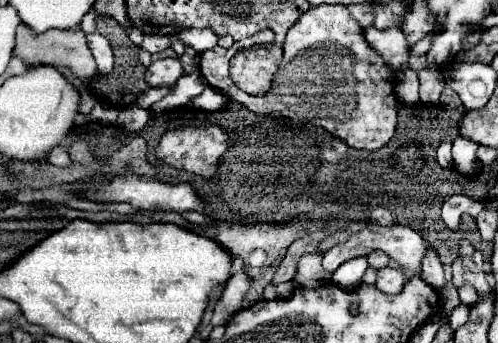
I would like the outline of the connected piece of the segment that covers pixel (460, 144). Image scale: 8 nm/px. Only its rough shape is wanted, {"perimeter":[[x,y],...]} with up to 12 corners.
{"perimeter":[[454,140],[454,166],[460,174],[474,176],[480,170],[478,144]]}

